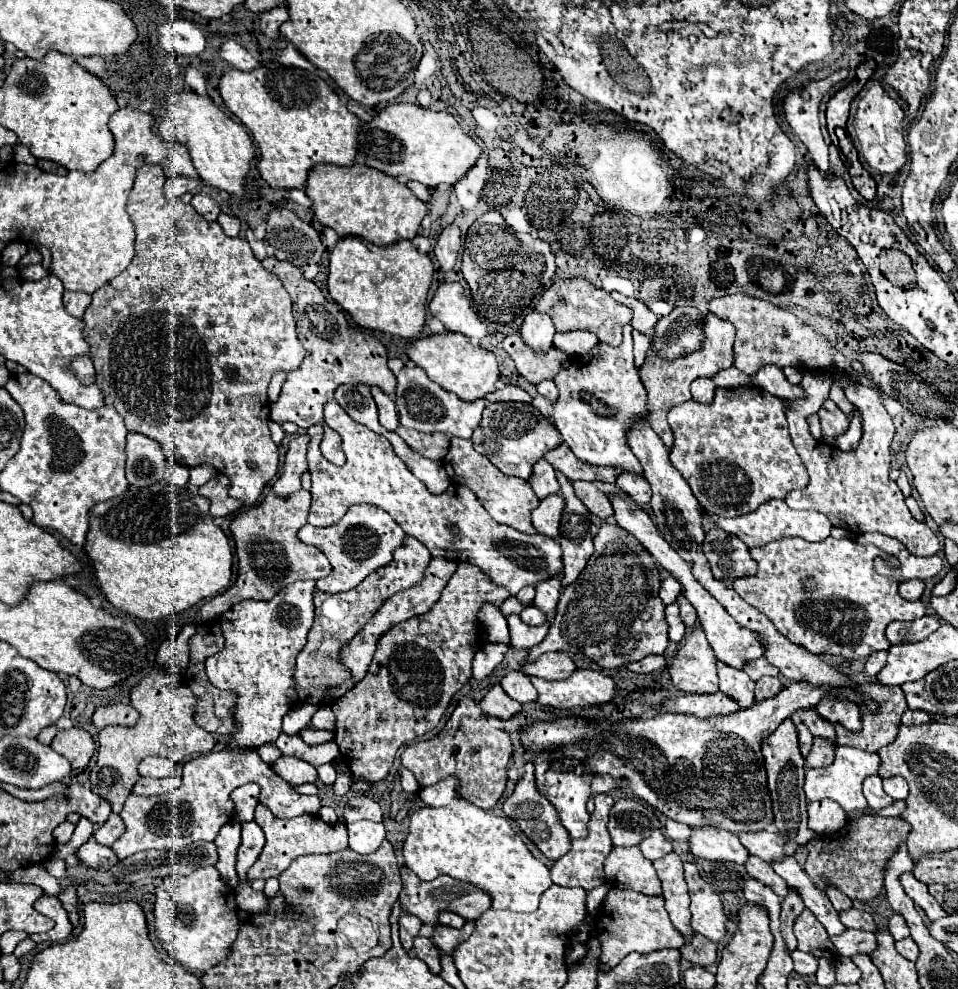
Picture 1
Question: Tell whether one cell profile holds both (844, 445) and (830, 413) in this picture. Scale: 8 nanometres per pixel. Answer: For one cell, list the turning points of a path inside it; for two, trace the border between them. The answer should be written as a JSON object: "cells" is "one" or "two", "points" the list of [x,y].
{"cells":"two","points":[[836,438],[839,437],[839,435],[843,435],[843,433],[845,433],[845,431],[849,429],[849,423],[851,423],[851,420]]}

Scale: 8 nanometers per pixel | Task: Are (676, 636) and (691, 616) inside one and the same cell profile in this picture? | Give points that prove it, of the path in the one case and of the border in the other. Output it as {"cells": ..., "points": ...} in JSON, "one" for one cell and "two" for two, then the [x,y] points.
{"cells":"two","points":[[676,602],[679,602],[680,616],[683,620],[683,623],[685,623],[686,625],[687,631]]}

